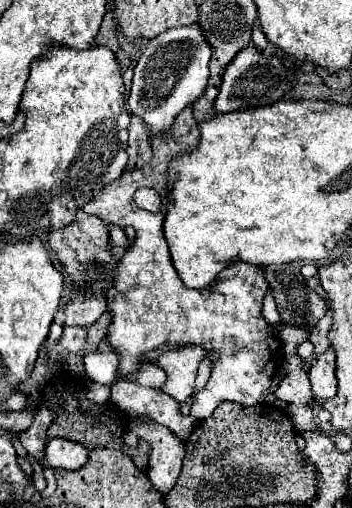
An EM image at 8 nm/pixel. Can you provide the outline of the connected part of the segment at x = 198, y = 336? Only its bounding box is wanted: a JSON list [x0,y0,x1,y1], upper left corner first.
[82,134,284,420]

